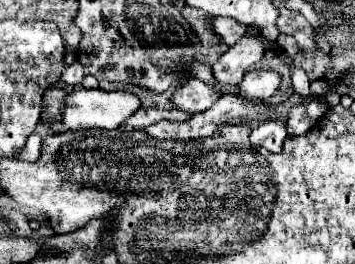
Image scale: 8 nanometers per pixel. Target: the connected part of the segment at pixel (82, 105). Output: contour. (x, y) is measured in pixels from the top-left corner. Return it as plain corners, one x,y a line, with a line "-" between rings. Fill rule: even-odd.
73,90
65,96
63,102
63,114
61,120
49,118
47,114
41,114
41,122
49,126
53,134
69,132
69,130
91,130
91,128
105,128
113,130
119,128
129,116
133,116
139,108
139,98
131,92
103,92
103,90

